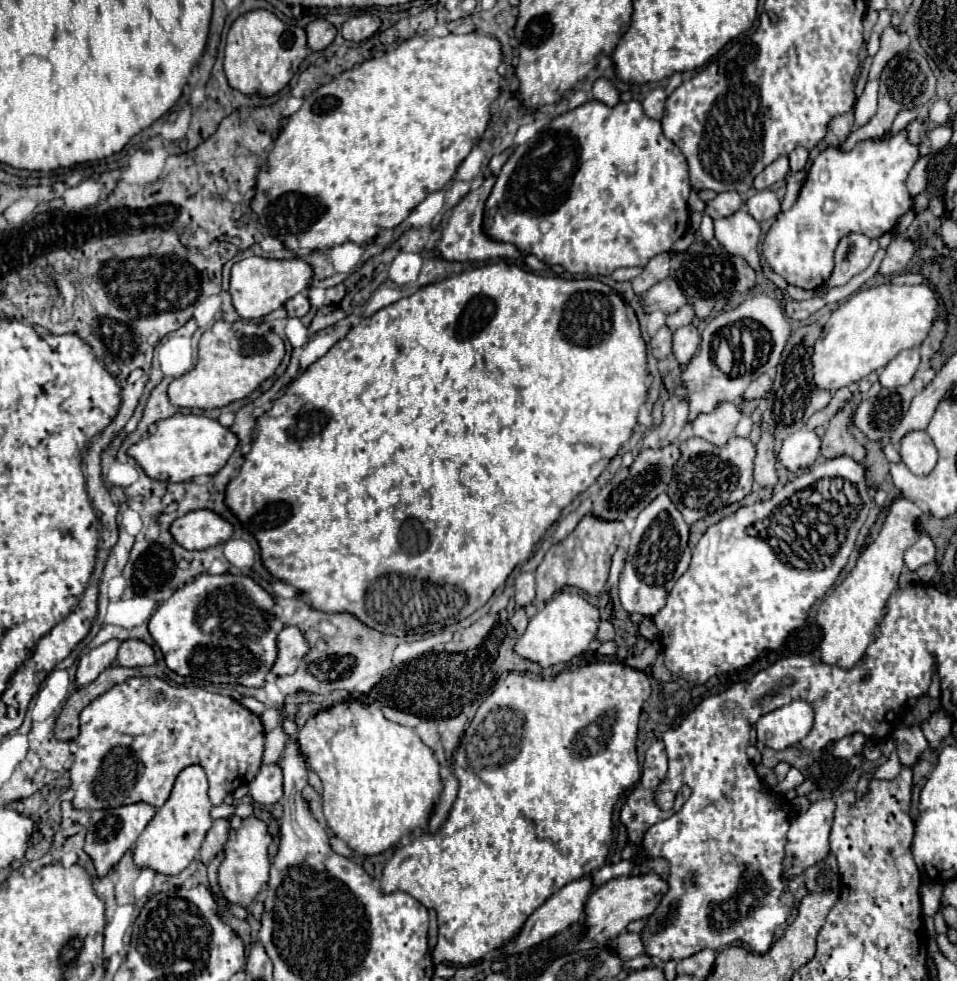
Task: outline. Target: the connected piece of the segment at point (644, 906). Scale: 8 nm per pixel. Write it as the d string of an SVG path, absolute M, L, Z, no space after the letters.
M643 872L643 874L631 874L631 878L621 876L613 878L607 884L595 888L585 904L585 924L587 924L587 940L591 942L605 942L615 938L625 930L625 926L633 920L647 918L659 904L661 896L667 892L667 882L661 880L655 872Z

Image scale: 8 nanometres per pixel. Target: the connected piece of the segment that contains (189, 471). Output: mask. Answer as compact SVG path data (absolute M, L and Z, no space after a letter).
M175 414L167 420L157 422L157 430L145 440L129 448L129 454L139 462L149 478L161 482L187 482L195 476L217 474L231 454L235 452L239 440L237 436L221 426L217 420L195 414Z

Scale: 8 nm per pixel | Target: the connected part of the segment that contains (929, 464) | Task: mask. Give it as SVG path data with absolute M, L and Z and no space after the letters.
M925 430L909 432L901 440L901 458L907 468L917 476L927 476L937 464L937 448Z

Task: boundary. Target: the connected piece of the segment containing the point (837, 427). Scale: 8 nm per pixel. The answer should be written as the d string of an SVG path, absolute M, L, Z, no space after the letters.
M841 408L829 422L829 428L823 436L821 454L825 458L835 458L847 454L859 462L865 460L865 446L857 442L857 438L849 432L849 412Z

